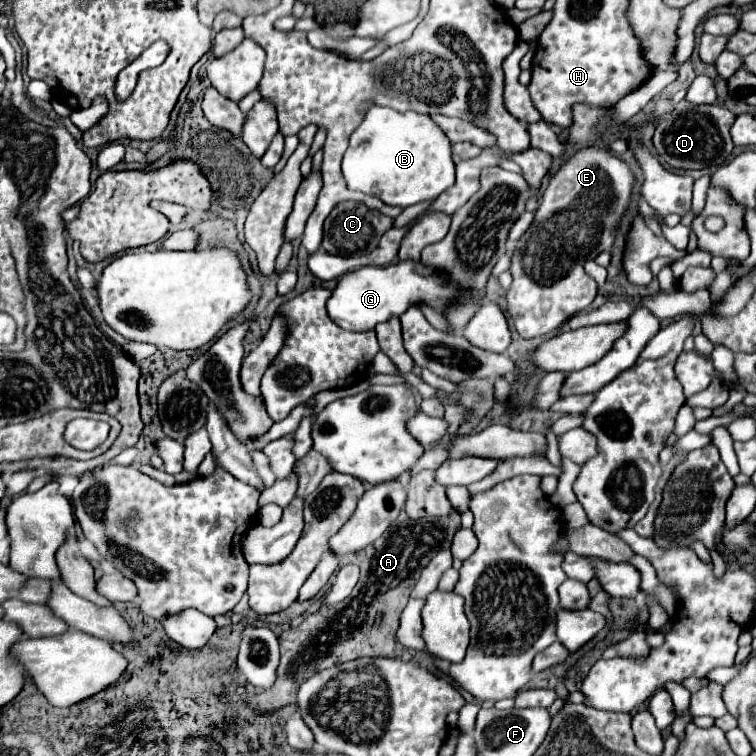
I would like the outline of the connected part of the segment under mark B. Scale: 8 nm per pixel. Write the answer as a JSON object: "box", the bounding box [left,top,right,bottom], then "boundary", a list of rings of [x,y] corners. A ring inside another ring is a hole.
{"box":[343,107,455,207],"boundary":[[[371,107],[361,125],[351,133],[349,147],[343,155],[343,177],[349,189],[373,195],[387,205],[409,207],[431,201],[455,185],[451,143],[427,115]]]}

